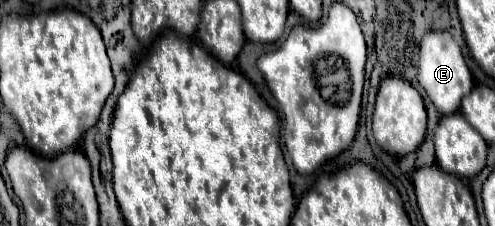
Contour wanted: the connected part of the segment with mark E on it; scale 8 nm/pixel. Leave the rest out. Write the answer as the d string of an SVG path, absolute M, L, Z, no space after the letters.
M428 32L420 42L420 66L418 66L418 82L434 102L436 110L442 116L456 114L460 110L460 100L468 94L474 86L472 74L464 62L460 46L448 32Z

